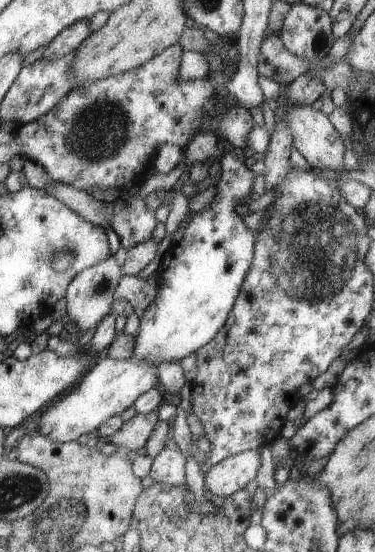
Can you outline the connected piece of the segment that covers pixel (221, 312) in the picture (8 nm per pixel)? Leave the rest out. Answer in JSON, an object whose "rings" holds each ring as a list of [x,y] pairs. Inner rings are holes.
{"rings":[[[230,150],[224,152],[224,156],[220,156],[220,168],[222,174],[215,184],[217,192],[214,200],[200,212],[186,214],[179,226],[184,227],[182,239],[174,243],[160,259],[156,271],[158,292],[150,306],[146,308],[144,316],[140,318],[139,334],[134,338],[132,350],[132,357],[147,362],[150,366],[157,367],[170,361],[178,364],[189,354],[196,353],[200,347],[210,343],[224,324],[227,324],[228,316],[251,270],[250,262],[254,262],[254,232],[244,226],[234,206],[238,208],[238,202],[246,198],[244,194],[250,194],[258,174],[250,167],[246,167],[244,161],[236,160],[230,154]]]}

